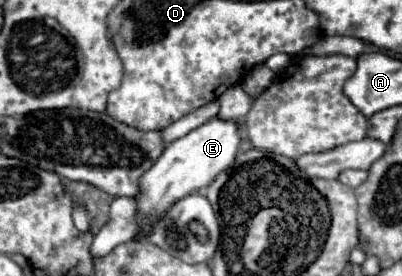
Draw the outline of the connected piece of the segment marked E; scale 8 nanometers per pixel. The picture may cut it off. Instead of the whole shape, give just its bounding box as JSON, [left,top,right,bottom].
[137,117,241,231]

